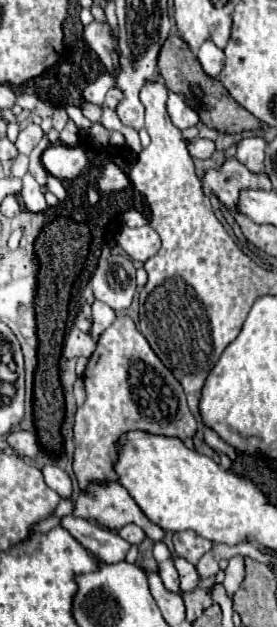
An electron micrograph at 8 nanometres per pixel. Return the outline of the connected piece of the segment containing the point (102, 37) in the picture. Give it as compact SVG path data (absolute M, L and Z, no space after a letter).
M98 22L84 26L84 40L86 40L86 44L92 46L92 50L96 50L102 64L110 70L110 60L112 60L110 52L118 50L118 42L116 42L116 38L110 36L108 28L110 28L108 24L98 24Z

